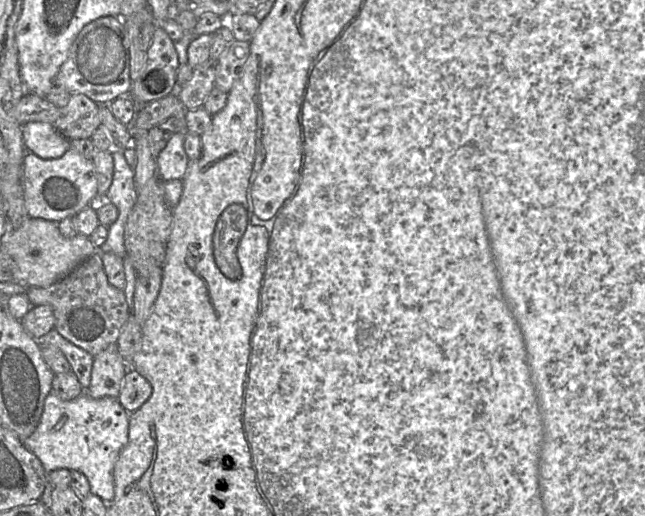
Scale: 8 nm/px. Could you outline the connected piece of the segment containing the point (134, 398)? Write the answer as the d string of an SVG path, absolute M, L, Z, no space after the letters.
M129 368L124 376L118 400L128 413L133 413L150 398L152 389L144 376Z

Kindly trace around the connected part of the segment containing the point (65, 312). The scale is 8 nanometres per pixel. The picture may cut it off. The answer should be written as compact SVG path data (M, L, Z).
M97 250L83 260L67 276L48 287L30 287L27 296L33 306L49 305L55 316L55 329L68 341L93 357L118 340L130 315L125 293L113 287Z

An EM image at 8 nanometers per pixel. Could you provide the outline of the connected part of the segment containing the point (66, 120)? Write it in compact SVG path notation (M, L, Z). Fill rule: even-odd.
M72 94L68 104L60 108L53 126L70 141L90 139L101 125L99 107L83 94Z

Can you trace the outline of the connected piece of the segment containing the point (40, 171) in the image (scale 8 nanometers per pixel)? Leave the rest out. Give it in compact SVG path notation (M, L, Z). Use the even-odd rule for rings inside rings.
M70 148L62 157L44 160L27 152L23 160L24 203L30 218L41 218L59 223L64 218L78 214L95 203L97 178L92 160Z

